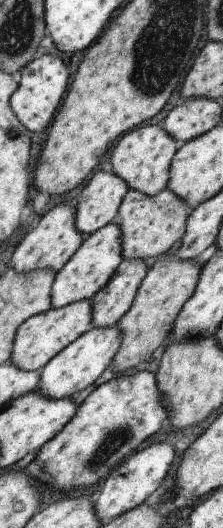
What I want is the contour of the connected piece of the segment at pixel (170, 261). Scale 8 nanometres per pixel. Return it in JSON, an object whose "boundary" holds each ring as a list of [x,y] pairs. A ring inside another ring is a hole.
{"boundary":[[[172,249],[161,254],[161,259],[159,257],[154,261],[143,276],[129,310],[119,318],[117,328],[123,338],[109,366],[113,372],[131,370],[133,366],[151,357],[155,348],[159,348],[167,340],[175,316],[195,290],[200,269],[194,260],[179,260]]]}

